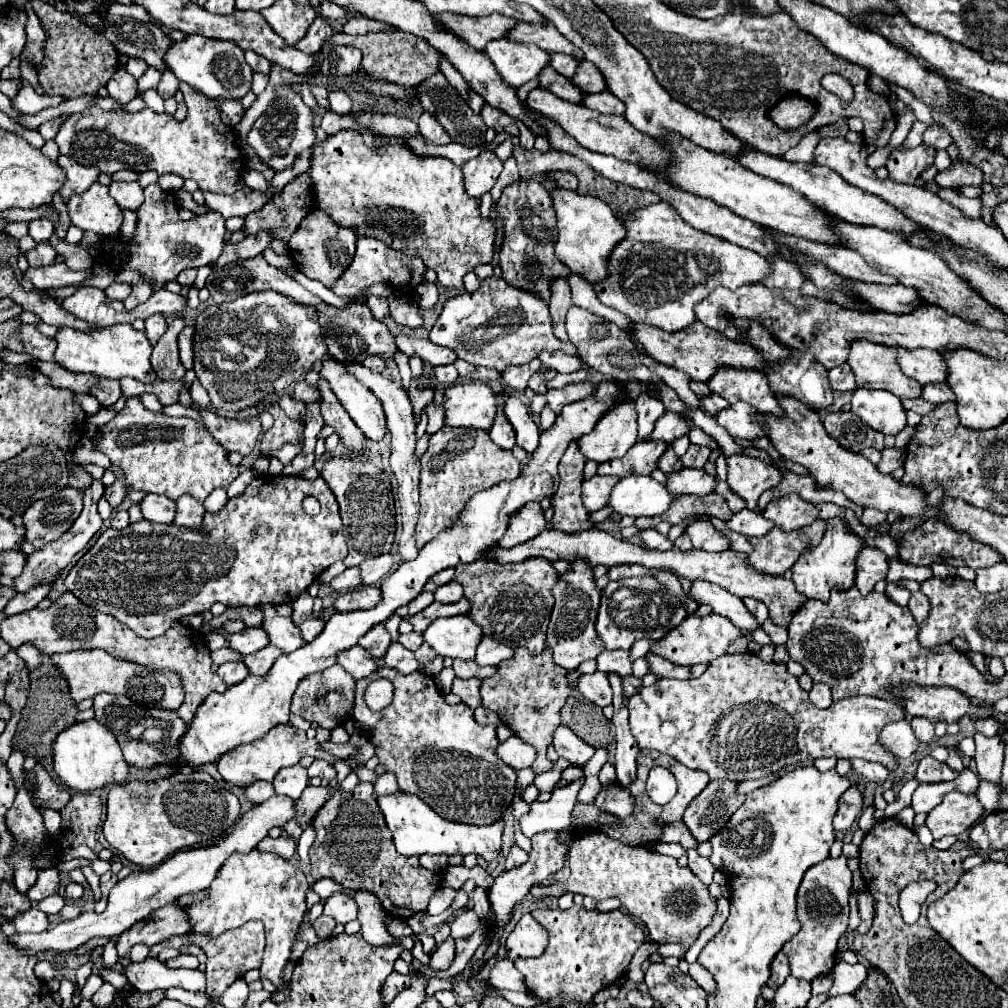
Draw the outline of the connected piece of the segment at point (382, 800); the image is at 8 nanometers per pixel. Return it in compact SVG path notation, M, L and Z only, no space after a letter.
M391 793L391 795L377 795L375 797L387 827L393 833L395 847L401 855L479 855L485 861L493 861L499 851L501 851L501 835L503 835L503 821L497 821L487 827L477 827L477 825L463 825L463 823L449 823L443 817L439 817L429 805L425 805L417 795L407 795L407 793Z

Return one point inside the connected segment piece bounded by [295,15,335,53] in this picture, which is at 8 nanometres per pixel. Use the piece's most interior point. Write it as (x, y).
(320, 30)

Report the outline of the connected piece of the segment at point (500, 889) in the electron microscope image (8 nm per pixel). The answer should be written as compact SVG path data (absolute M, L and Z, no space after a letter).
M543 831L537 833L533 835L531 841L533 841L533 849L531 849L531 853L529 853L529 861L527 861L525 865L521 865L521 867L515 867L515 869L511 869L511 871L507 871L507 873L497 875L497 877L495 877L495 883L493 883L493 885L489 887L489 891L487 891L487 897L489 897L489 903L491 903L491 911L493 911L493 915L495 915L495 921L487 925L487 931L491 933L491 941L489 941L489 945L487 945L487 951L485 951L485 955L483 955L483 959L477 961L477 963L471 967L471 977L477 975L477 971L483 967L483 963L485 963L487 959L491 959L493 955L497 955L497 951L499 951L499 937L501 937L505 925L507 925L509 919L511 919L511 913L513 913L515 903L517 903L519 899L523 899L535 883L539 883L539 881L543 881L543 879L549 879L555 871L559 871L559 869L563 867L563 863L567 860L569 846L560 840L557 831Z

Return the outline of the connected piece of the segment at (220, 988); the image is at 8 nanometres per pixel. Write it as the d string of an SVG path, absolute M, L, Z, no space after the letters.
M249 921L239 929L231 929L221 933L221 937L209 937L209 935L181 935L175 941L197 941L197 945L207 955L207 989L205 993L211 997L223 995L223 991L237 979L241 979L249 969L261 967L261 957L265 949L265 931L259 921Z

